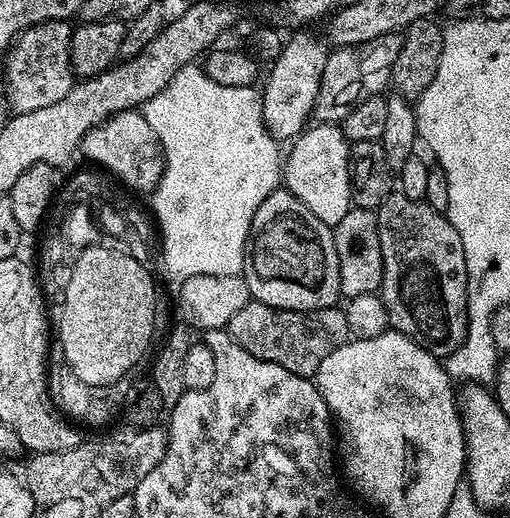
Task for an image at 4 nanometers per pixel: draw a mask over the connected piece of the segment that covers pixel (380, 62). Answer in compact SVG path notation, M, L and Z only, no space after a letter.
M396 33L367 40L367 44L334 49L323 68L323 80L319 84L313 118L318 123L340 124L349 115L351 108L355 108L363 100L378 97L382 93L381 89L390 85L391 80L385 77L385 69L392 70L403 42L404 37Z

